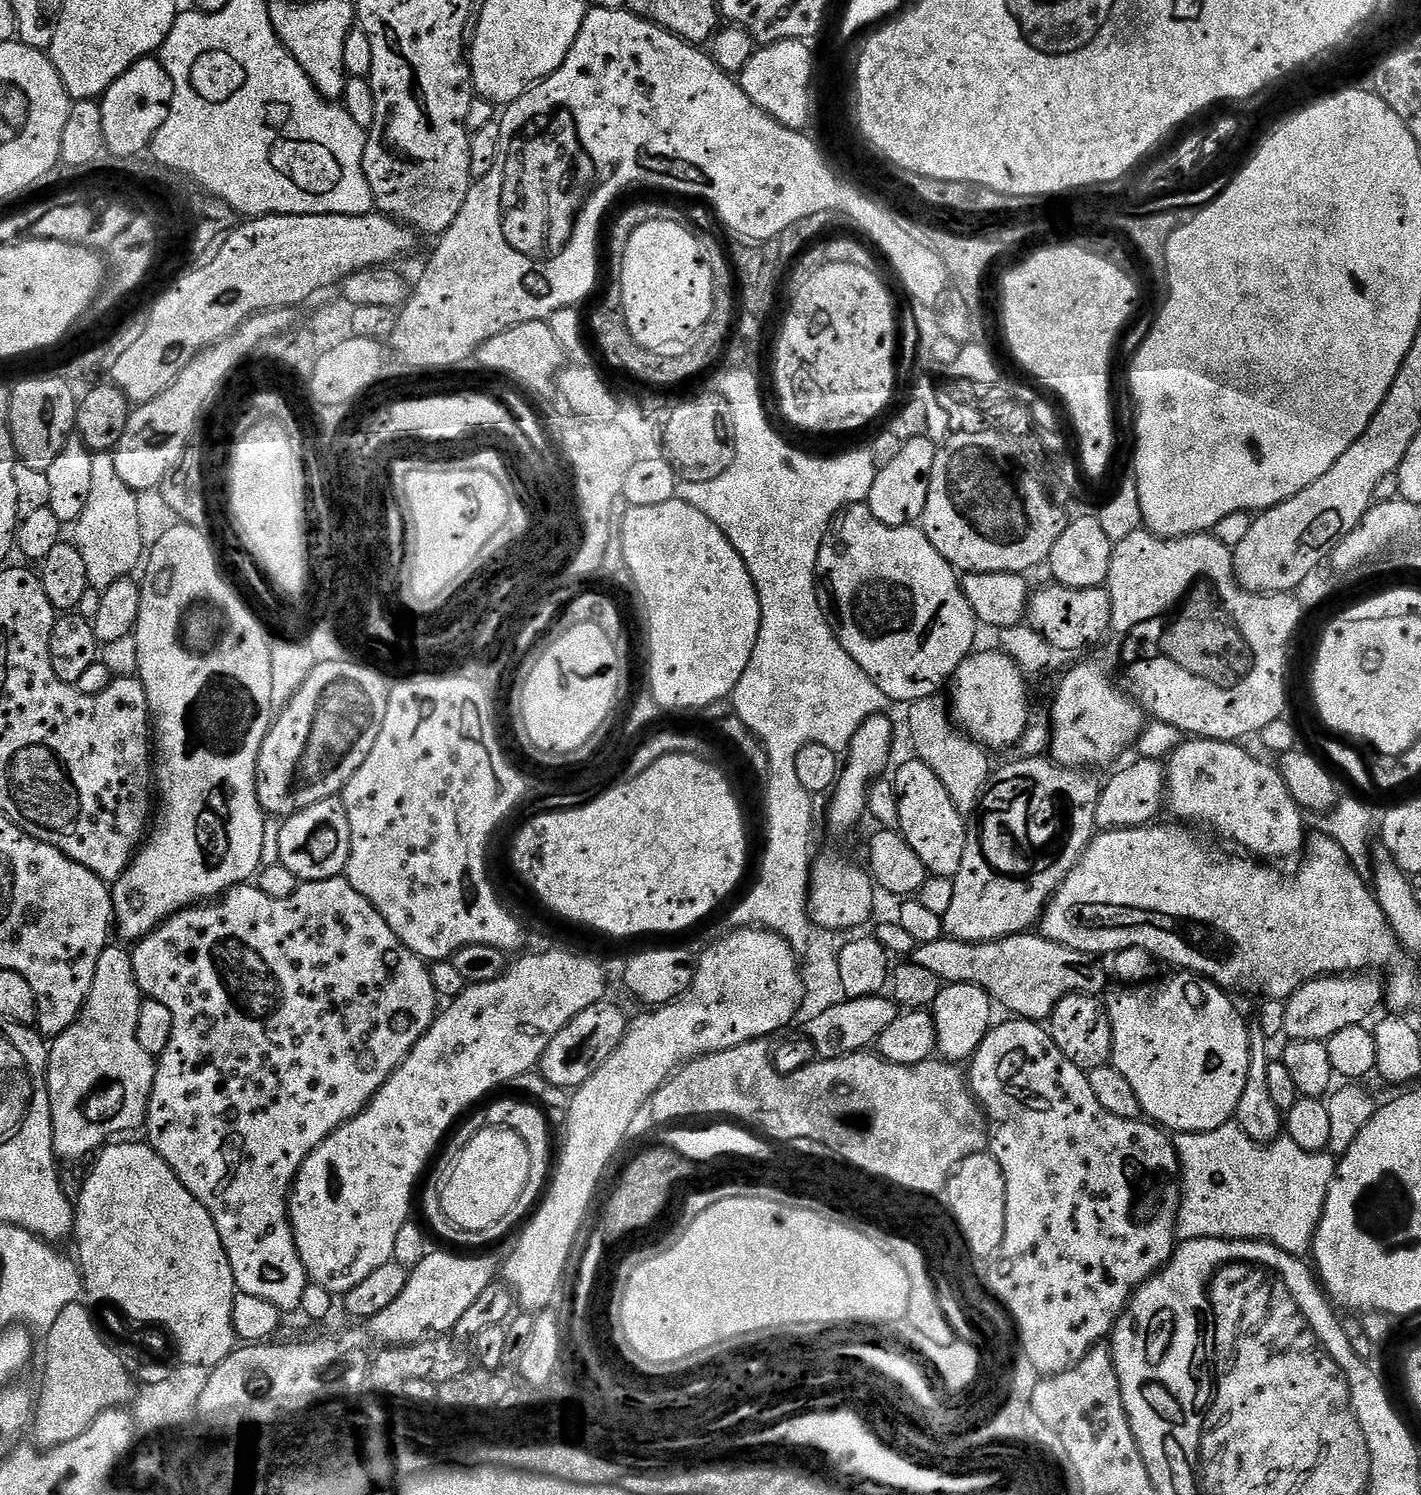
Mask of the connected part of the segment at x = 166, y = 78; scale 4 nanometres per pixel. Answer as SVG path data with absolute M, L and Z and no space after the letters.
M159 59L134 62L126 74L119 76L104 91L99 101L105 149L115 156L138 155L149 151L152 139L158 134L162 122L166 122L166 114L173 98L174 82L170 82L170 74L166 74Z

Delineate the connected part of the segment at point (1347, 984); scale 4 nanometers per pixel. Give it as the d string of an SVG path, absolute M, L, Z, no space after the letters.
M1348 974L1339 976L1321 976L1319 980L1311 980L1303 984L1300 989L1286 1001L1286 1026L1284 1036L1289 1041L1294 1040L1322 1040L1327 1042L1331 1036L1338 1034L1338 1030L1346 1030L1346 1026L1364 1024L1367 1016L1382 1004L1382 993L1386 984L1379 980L1376 974Z

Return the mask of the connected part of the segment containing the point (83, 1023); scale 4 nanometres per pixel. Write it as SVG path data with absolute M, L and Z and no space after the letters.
M109 946L102 950L102 954L98 958L98 966L94 966L94 982L90 986L90 994L86 998L84 1008L78 1014L76 1021L63 1034L51 1041L48 1049L48 1093L50 1094L50 1110L52 1111L52 1141L56 1155L61 1161L80 1160L87 1152L99 1150L105 1147L106 1142L119 1137L116 1136L119 1132L132 1132L139 1124L141 1127L148 1118L148 1103L152 1097L154 1078L156 1077L156 1060L150 1054L146 1054L146 1050L142 1050L142 1042L138 1042L138 1010L140 1009L142 993L134 978L132 953L127 947L124 948Z

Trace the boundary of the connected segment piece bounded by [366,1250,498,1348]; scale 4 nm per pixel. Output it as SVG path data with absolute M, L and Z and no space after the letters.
M430 1250L426 1258L422 1258L422 1262L418 1262L418 1266L409 1271L408 1281L402 1289L402 1294L398 1294L398 1298L394 1298L394 1302L390 1302L386 1310L374 1314L372 1319L367 1321L366 1328L369 1334L380 1343L380 1346L384 1348L410 1346L429 1339L433 1334L448 1334L455 1329L458 1318L462 1318L462 1314L466 1314L470 1306L474 1306L474 1301L482 1295L482 1290L486 1290L486 1286L493 1284L498 1276L498 1260L496 1264L494 1257L484 1256L488 1254L460 1255L464 1256Z

